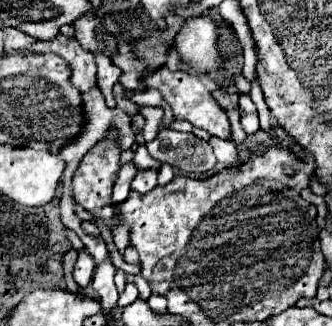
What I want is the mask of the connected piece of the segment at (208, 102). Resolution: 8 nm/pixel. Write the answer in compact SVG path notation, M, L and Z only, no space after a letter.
M159 68L157 72L153 72L151 76L145 78L145 86L147 88L155 88L163 94L163 98L167 100L167 104L173 110L173 116L177 120L187 120L191 122L195 128L203 128L207 130L211 136L223 138L223 140L231 140L231 126L229 126L229 118L225 114L225 110L217 104L217 100L211 96L211 92L205 88L203 80L195 74L189 72L171 72L169 68Z

